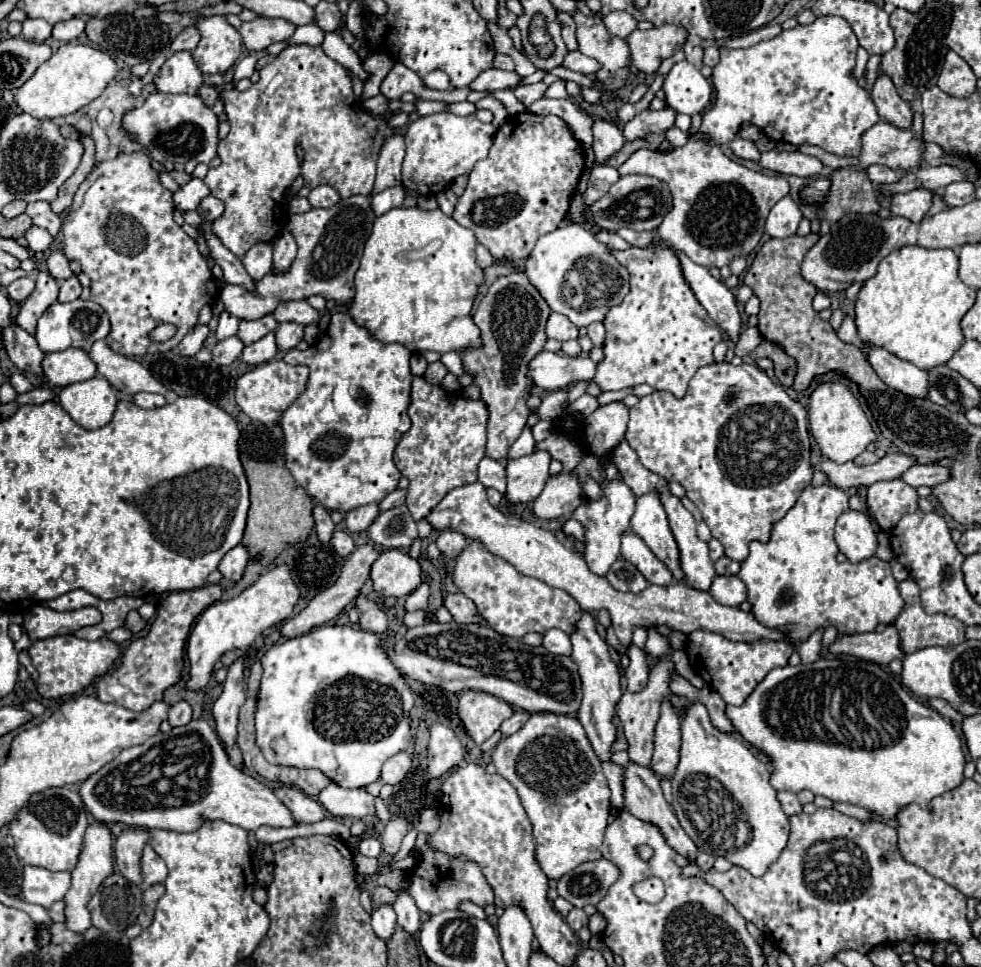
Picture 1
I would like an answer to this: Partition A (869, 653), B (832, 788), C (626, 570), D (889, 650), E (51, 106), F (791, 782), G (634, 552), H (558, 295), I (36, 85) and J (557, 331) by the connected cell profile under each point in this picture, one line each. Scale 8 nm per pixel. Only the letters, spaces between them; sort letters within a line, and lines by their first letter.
A D
B F
C
E I
G
H
J

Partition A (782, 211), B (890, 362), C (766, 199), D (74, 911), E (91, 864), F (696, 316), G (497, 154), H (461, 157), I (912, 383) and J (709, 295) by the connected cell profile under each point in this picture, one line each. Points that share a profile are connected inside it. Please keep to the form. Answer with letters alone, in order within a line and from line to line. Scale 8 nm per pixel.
A
B I
C
D E
F
G
H
J

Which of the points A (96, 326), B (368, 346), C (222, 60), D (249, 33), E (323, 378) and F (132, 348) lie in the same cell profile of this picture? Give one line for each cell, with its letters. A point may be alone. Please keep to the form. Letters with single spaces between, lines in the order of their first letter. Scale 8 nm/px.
A
B E
C
D
F

